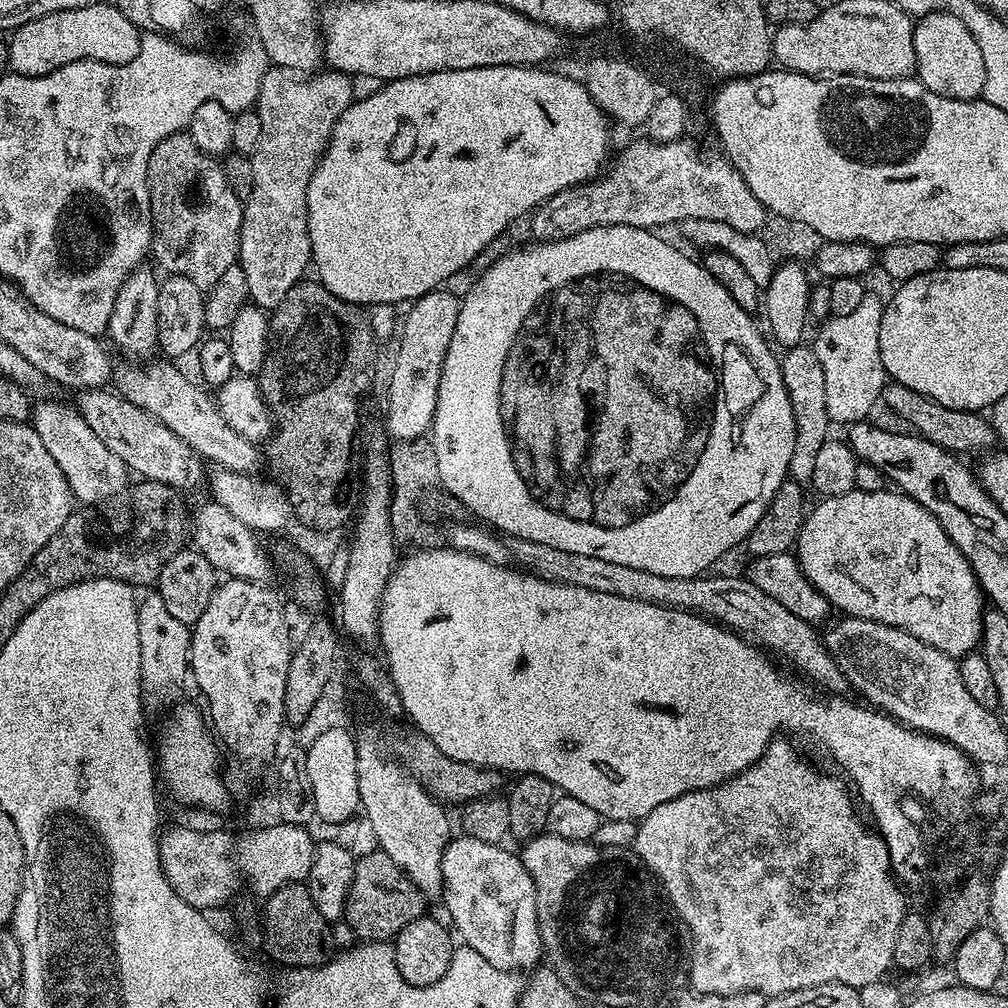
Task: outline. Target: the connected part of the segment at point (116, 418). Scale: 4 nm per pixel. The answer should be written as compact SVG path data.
M83 389L77 396L76 410L90 426L90 430L118 455L131 473L143 479L160 481L177 490L196 487L206 478L204 462L192 447L164 423L158 422L148 412L123 400L119 393L103 389Z

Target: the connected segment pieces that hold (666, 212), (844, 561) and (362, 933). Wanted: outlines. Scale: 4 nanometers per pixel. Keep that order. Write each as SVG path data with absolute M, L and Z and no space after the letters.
M689 138L665 144L643 139L630 141L616 165L595 180L567 188L532 209L523 221L528 238L536 242L561 240L598 226L660 230L663 224L679 225L685 220L726 222L726 226L734 226L734 230L756 234L768 224L768 209L754 198L754 190L746 186L742 174L738 174L727 156L719 151L703 152Z
M853 490L841 496L829 496L819 502L821 504L813 512L811 509L804 517L804 525L801 526L795 543L794 555L799 561L799 567L804 572L805 578L828 599L836 612L840 611L840 614L844 616L857 616L863 620L873 620L874 622L882 622L886 626L901 628L910 634L914 634L914 638L926 642L926 646L934 646L934 650L942 650L947 656L953 658L968 655L981 643L986 597L980 591L970 562L960 553L958 546L954 546L954 542L940 525L940 520L934 518L934 514L930 514L930 510L926 510L918 502L914 502L914 498L904 495L899 490L885 490L883 492Z
M379 850L368 853L359 857L354 866L354 874L350 882L350 890L348 897L344 903L343 923L348 923L352 927L352 932L364 942L388 942L391 941L403 928L410 922L420 919L425 915L426 897L423 892L418 890L418 886L414 886L410 882L410 878L400 869L394 862L394 858L390 858L386 853Z

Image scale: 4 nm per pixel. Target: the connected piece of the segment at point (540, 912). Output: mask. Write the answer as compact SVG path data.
M549 832L540 833L523 843L519 857L526 866L527 872L535 886L535 916L539 924L540 942L545 957L560 956L556 952L556 912L560 910L560 896L563 895L564 884L576 876L580 868L600 856L600 848L591 841L568 840L559 838Z

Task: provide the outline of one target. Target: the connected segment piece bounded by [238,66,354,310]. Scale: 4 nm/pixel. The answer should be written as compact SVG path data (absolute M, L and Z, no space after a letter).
M269 67L266 78L262 78L262 90L258 94L254 105L254 111L261 118L262 134L261 140L257 144L257 150L250 157L252 159L254 170L253 190L247 196L244 204L244 217L242 218L242 230L240 231L240 255L238 263L242 274L246 274L246 286L248 287L248 300L257 304L262 309L274 310L282 302L282 298L286 298L286 294L290 294L290 290L301 280L305 279L306 273L309 271L312 262L312 247L310 246L310 230L308 229L308 191L310 190L310 178L314 174L314 170L318 166L318 162L324 156L324 151L328 149L328 139L332 137L334 126L338 122L338 118L342 118L344 113L354 99L352 93L353 77L343 73L331 70L320 70L315 74L300 75L292 72L288 68Z

